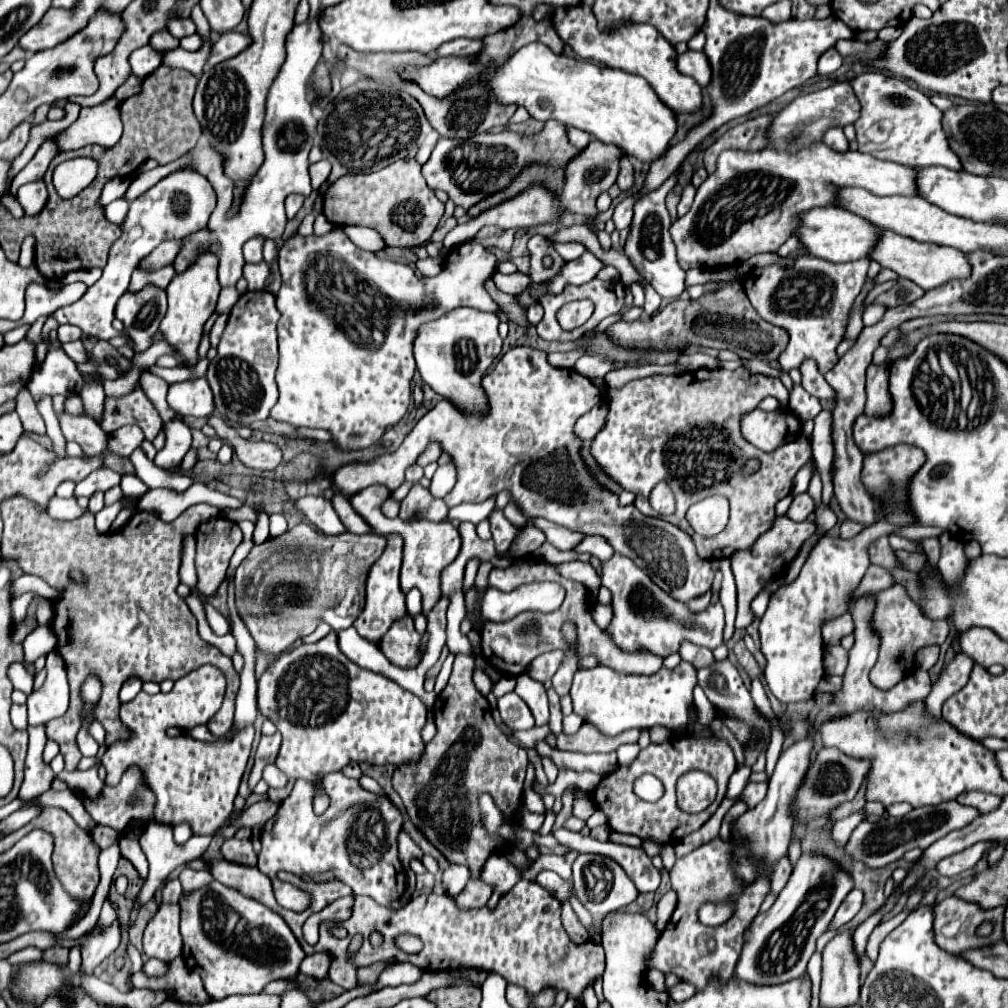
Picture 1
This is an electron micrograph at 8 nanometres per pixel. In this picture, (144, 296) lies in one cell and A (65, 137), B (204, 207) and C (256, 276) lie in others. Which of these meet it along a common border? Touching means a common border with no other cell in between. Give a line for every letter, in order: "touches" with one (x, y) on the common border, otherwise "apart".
A: apart
B: touches (117, 303)
C: apart

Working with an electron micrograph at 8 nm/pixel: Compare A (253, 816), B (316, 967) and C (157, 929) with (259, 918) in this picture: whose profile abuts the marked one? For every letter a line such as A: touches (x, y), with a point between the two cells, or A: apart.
A: apart
B: touches (301, 963)
C: touches (179, 929)

